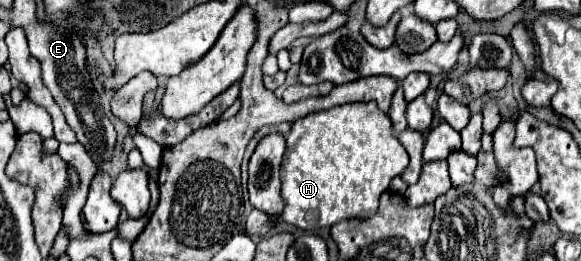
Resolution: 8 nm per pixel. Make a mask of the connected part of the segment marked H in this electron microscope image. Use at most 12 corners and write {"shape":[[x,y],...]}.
{"shape":[[373,101],[293,121],[283,215],[245,235],[369,217],[409,165]]}

